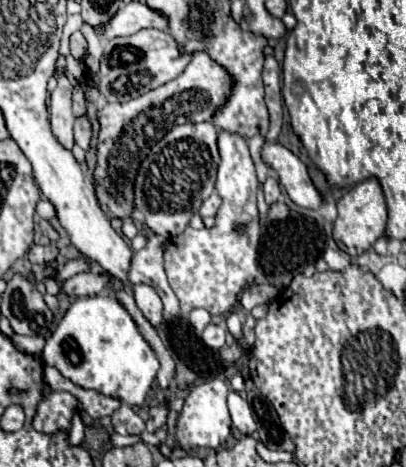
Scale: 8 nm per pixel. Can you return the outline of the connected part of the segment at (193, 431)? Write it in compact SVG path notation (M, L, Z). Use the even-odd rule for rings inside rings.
M209 380L195 388L191 388L189 396L185 398L183 410L177 418L177 432L175 440L183 450L195 448L219 448L231 438L231 418L227 410L227 394L229 386L223 380Z

